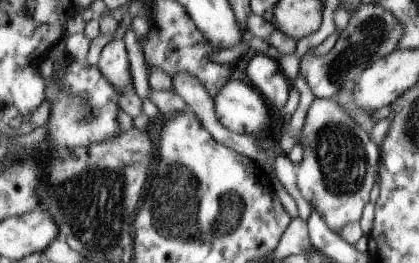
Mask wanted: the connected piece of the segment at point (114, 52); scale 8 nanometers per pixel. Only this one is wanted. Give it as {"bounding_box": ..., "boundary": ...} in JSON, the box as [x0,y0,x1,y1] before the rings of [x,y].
{"bounding_box":[96,39,133,95],"boundary":[[[111,39],[102,47],[96,67],[120,95],[133,93],[123,39]]]}

